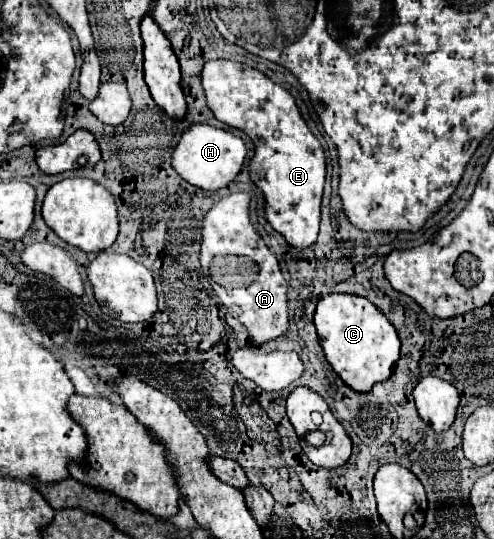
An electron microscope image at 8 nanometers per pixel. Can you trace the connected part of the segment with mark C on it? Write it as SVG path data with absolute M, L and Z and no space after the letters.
M334 293L318 301L314 325L320 345L332 369L354 391L366 393L374 383L386 381L400 355L400 341L394 325L364 297Z

